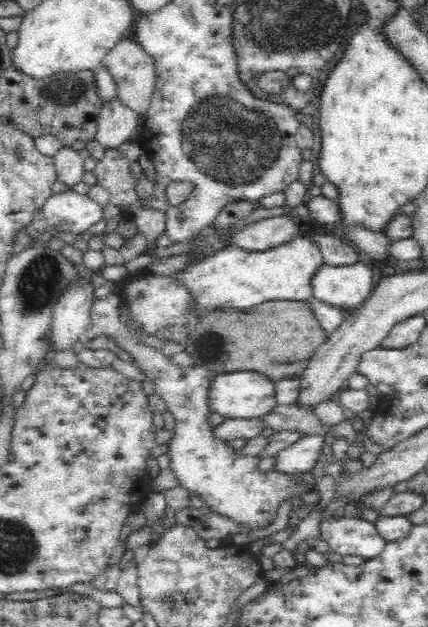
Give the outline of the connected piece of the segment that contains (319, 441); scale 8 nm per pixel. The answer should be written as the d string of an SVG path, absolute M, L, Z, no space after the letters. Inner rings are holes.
M303 435L298 442L286 447L275 456L272 472L293 476L310 472L322 453L324 438L320 435Z

